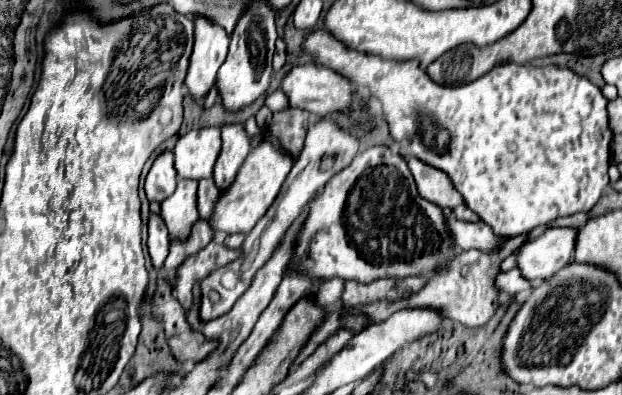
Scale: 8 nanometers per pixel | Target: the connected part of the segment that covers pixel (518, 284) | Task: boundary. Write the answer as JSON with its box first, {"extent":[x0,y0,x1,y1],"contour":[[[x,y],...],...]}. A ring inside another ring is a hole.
{"extent":[496,268,538,294],"contour":[[[514,268],[510,272],[500,272],[500,276],[496,278],[496,286],[504,294],[528,294],[530,288],[534,288],[536,284],[538,282],[534,282],[534,280],[524,280],[524,276],[520,276],[518,268]]]}

